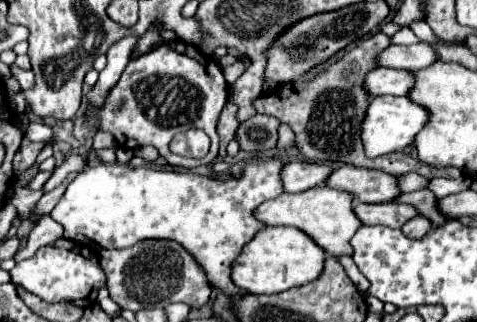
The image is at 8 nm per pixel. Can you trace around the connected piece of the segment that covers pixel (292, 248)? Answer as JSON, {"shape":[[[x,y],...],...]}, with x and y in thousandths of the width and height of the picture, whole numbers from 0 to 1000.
{"shape":[[[556,705],[509,767],[484,860],[493,885],[505,885],[505,898],[522,910],[568,916],[660,873],[677,848],[677,823],[681,780],[652,736],[644,736],[644,724],[623,705]]]}

